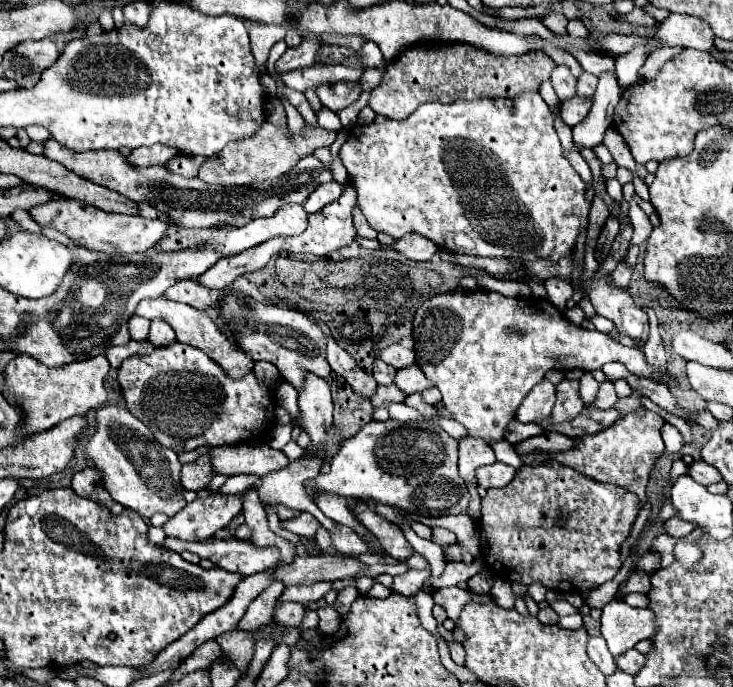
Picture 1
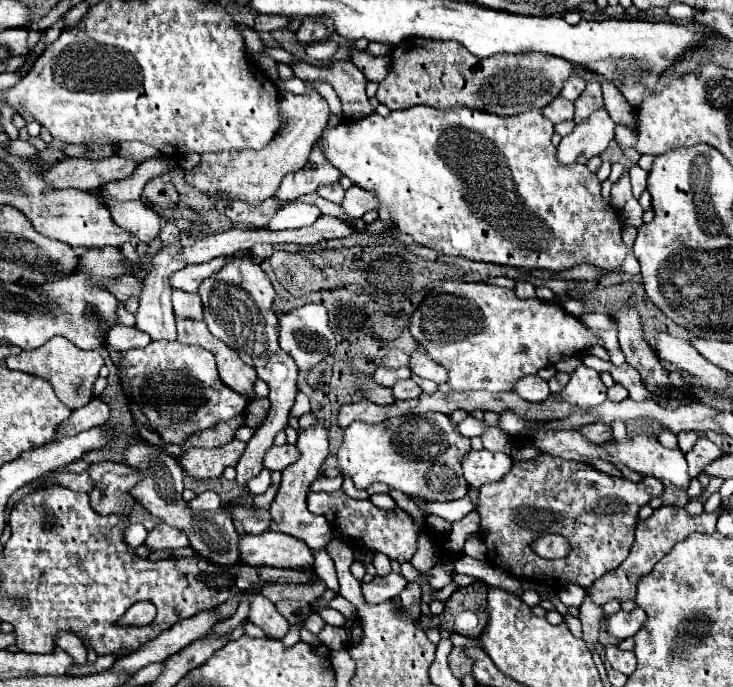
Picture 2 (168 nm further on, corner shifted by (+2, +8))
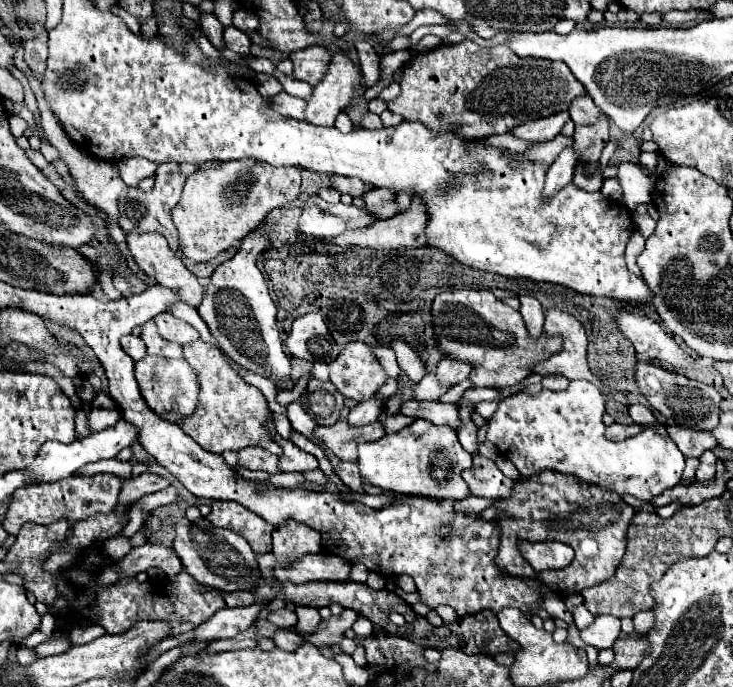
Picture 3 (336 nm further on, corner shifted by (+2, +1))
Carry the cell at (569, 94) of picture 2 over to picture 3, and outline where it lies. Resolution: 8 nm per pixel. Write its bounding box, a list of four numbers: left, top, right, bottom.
[569,95,601,123]

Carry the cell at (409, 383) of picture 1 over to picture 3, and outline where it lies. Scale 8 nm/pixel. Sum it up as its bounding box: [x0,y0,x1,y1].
[435,357,471,385]

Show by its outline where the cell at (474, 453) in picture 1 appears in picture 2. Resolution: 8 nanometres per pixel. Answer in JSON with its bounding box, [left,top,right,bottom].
[373,366,411,388]

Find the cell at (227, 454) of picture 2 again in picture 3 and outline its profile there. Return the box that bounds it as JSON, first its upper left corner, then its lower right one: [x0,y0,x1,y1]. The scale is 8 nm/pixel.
[237,447,279,473]

